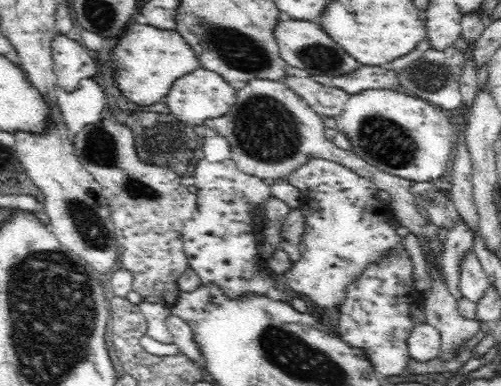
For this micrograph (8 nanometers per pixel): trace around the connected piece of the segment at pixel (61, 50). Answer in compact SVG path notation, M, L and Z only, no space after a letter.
M57 34L51 52L53 52L53 71L57 87L66 92L75 92L79 90L79 81L82 78L97 78L95 74L99 74L99 66L92 52L80 42Z

